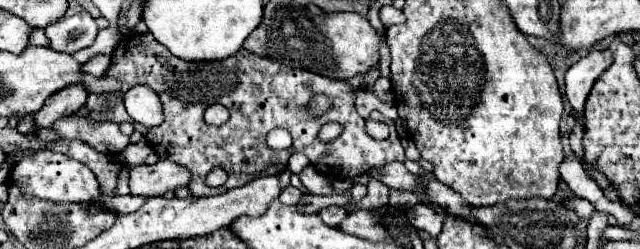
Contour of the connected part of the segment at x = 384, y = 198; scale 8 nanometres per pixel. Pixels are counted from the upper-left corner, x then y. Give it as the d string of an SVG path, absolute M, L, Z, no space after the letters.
M370 180L368 182L368 194L356 204L356 208L372 210L374 206L386 206L388 204L388 188L380 180Z

